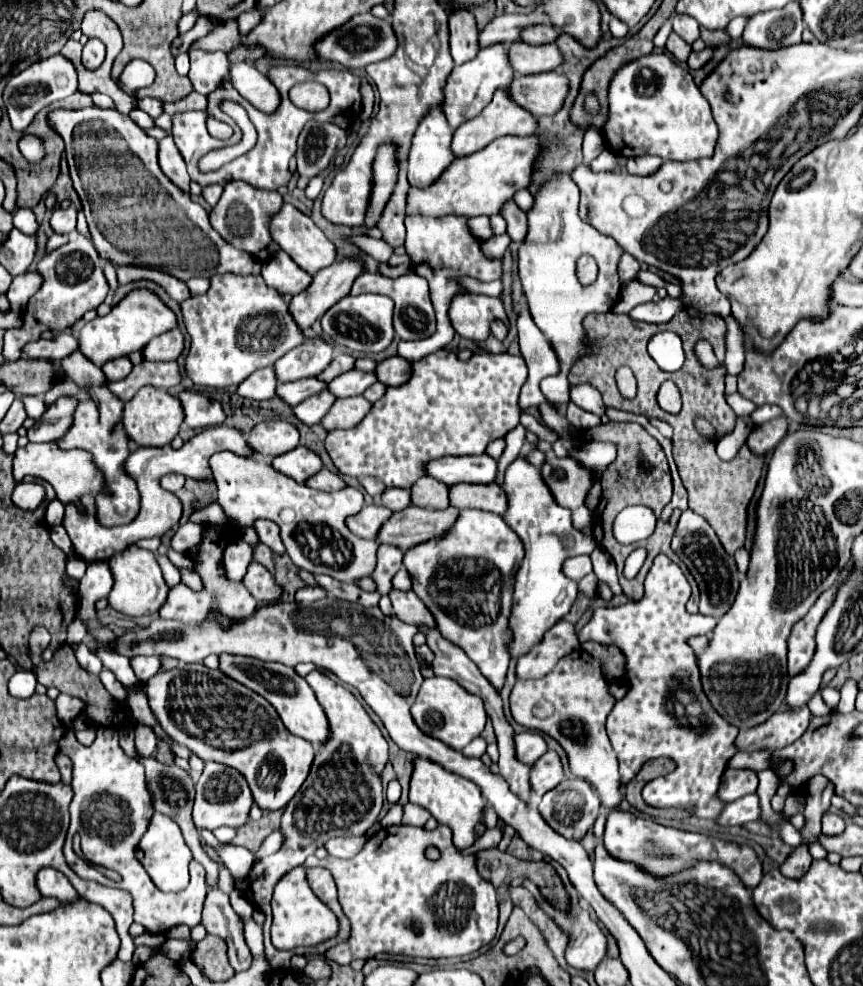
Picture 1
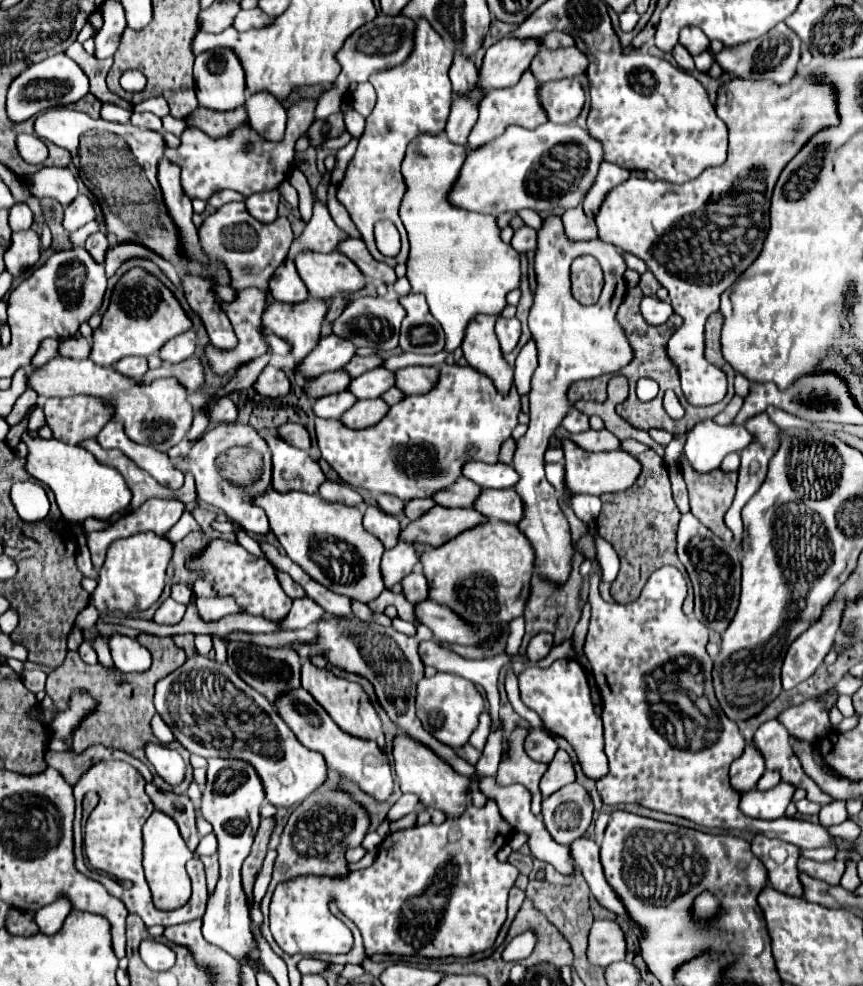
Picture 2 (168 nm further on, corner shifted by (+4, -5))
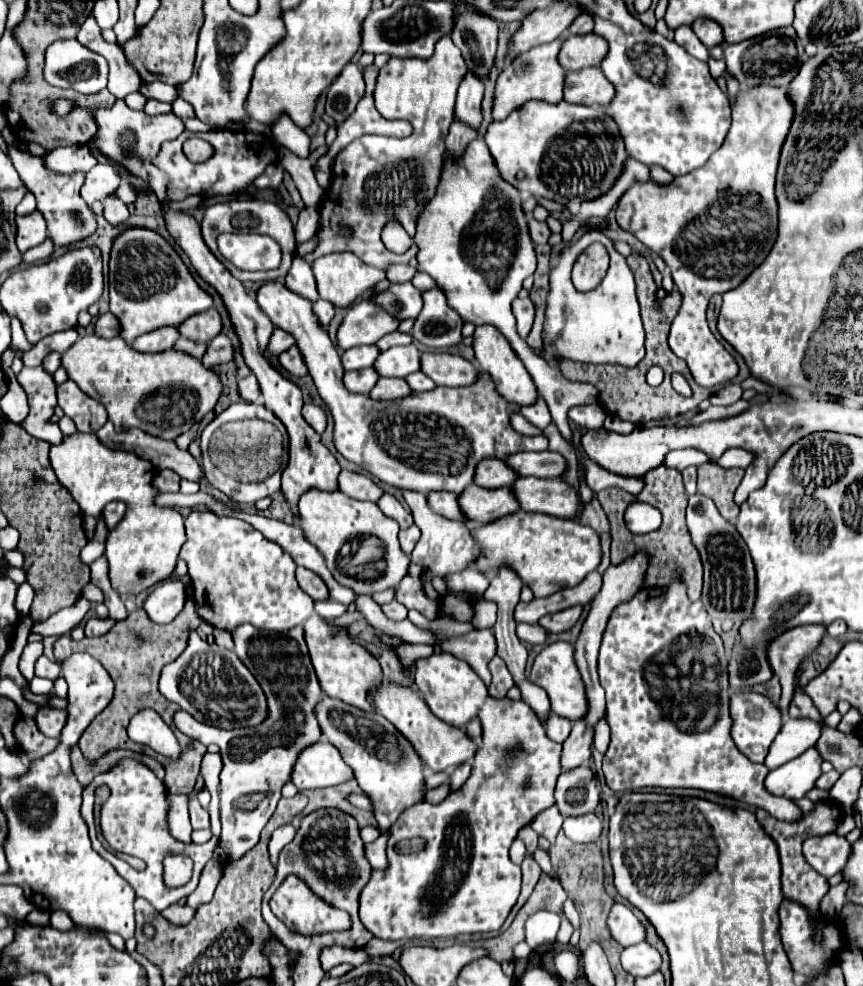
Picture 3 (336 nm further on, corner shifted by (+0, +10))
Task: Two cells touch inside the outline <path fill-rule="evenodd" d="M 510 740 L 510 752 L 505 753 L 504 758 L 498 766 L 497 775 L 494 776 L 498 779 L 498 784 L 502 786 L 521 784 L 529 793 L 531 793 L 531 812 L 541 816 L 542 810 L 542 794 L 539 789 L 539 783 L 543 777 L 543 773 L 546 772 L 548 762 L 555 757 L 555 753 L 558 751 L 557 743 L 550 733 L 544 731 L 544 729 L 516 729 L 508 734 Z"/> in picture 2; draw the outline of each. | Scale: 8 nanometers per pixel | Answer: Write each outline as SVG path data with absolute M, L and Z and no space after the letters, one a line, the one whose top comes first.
M516 729L508 734L510 740L510 752L505 753L504 758L498 766L497 775L498 784L502 786L521 784L529 793L531 793L531 812L541 816L542 794L539 789L539 783L546 772L548 763L537 762L527 756L523 749L523 742L528 731Z
M529 729L525 741L523 742L523 749L527 756L541 763L548 763L555 757L558 751L557 743L550 733L544 729Z

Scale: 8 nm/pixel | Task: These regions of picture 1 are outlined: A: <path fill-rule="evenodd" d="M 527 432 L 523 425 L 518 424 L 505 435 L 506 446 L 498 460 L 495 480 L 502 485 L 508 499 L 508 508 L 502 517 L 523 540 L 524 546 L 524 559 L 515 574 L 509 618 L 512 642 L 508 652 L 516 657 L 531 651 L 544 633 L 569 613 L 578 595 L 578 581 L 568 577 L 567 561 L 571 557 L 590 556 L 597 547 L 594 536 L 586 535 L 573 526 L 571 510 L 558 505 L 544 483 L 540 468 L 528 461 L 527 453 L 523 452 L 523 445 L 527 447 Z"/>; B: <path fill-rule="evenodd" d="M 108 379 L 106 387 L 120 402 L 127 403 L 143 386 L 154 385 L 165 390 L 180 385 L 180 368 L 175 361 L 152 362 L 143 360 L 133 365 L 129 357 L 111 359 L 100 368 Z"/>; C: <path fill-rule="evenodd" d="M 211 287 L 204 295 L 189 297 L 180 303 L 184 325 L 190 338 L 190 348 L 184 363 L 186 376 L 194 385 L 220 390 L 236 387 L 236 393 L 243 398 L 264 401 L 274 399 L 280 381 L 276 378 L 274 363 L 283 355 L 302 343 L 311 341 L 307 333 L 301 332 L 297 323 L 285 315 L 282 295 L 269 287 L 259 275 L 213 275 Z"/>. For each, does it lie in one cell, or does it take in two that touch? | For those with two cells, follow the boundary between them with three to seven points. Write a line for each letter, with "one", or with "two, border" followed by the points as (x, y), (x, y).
A: two, border (523, 452), (504, 469), (502, 484)
B: two, border (133, 365), (130, 373), (124, 378), (108, 381)
C: two, border (273, 366), (264, 366), (255, 370), (236, 387)

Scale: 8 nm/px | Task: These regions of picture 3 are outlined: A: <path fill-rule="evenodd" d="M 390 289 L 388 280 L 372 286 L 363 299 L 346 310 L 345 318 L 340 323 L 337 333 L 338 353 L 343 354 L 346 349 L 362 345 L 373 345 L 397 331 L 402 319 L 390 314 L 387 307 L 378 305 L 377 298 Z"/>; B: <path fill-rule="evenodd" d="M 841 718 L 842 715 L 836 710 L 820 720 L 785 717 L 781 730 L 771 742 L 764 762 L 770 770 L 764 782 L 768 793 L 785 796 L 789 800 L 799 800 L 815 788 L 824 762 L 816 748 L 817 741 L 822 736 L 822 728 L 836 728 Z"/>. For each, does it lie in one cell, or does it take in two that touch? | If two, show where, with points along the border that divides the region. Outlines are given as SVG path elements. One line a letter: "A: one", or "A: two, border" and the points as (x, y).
A: one
B: two, border (815, 746), (807, 748), (797, 756), (770, 770)

